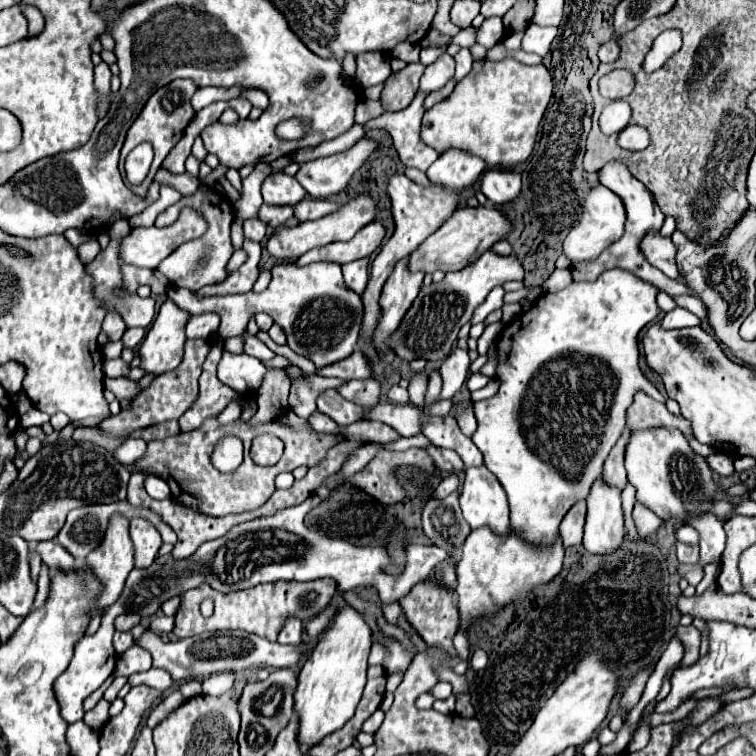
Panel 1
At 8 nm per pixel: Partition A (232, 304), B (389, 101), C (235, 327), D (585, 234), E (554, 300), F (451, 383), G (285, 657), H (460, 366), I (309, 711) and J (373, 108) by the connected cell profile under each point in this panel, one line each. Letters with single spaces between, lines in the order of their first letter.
A C
B
D
E
F H
G
I
J

